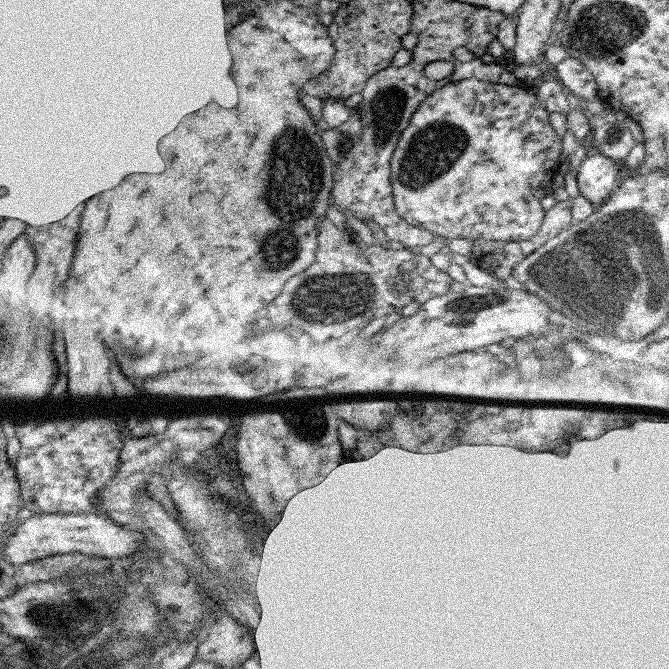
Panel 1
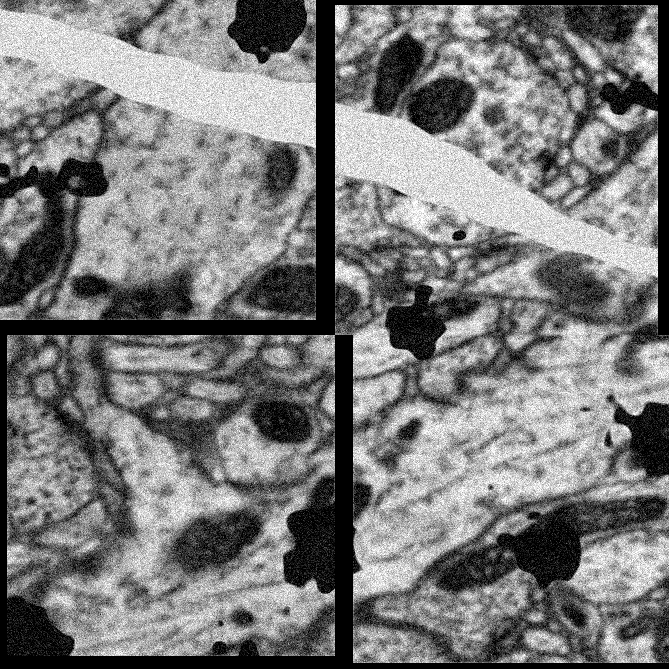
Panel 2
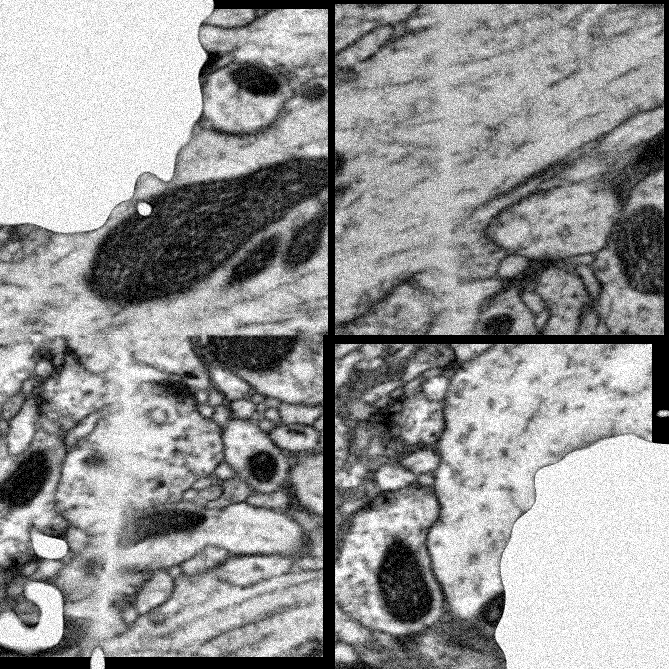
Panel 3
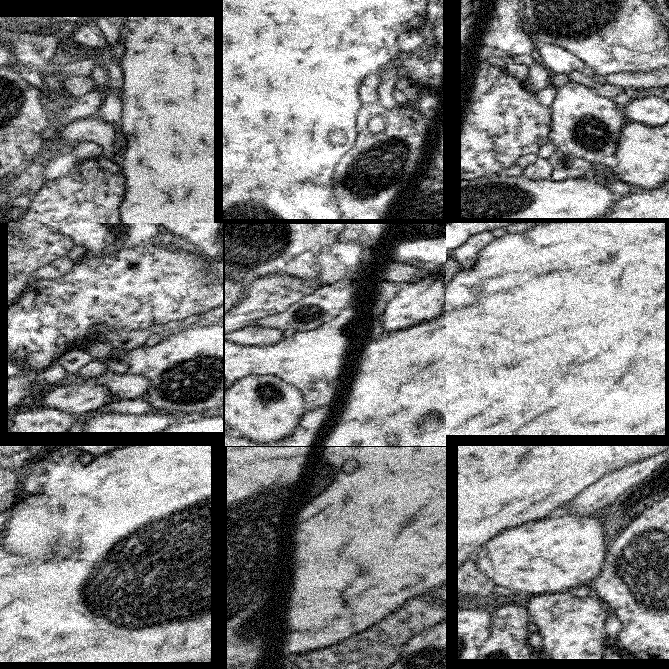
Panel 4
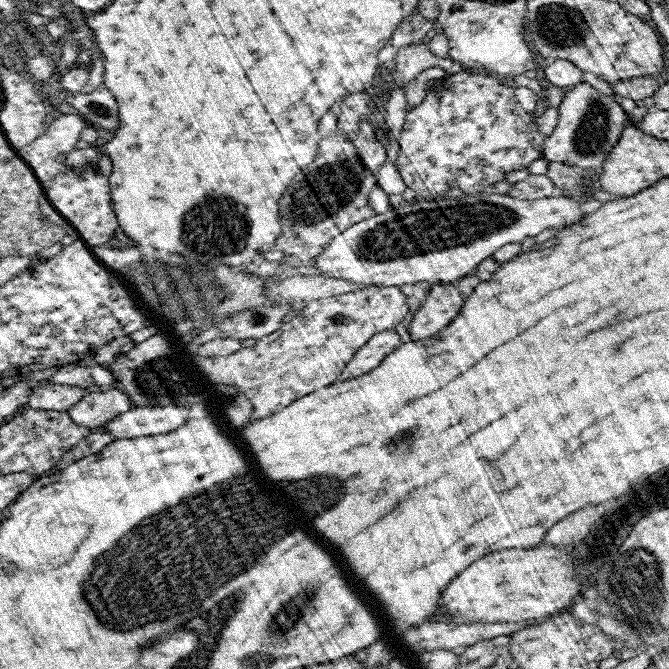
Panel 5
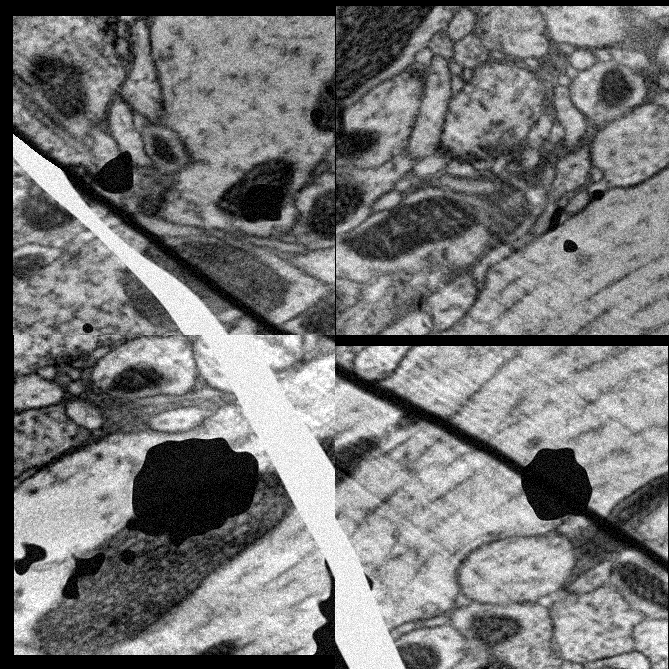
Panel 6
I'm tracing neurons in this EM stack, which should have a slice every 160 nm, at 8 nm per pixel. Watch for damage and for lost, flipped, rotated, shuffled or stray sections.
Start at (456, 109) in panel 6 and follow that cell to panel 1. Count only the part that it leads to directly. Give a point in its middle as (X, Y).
(473, 161)

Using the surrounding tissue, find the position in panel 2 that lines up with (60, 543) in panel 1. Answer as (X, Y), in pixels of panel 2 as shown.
(48, 566)

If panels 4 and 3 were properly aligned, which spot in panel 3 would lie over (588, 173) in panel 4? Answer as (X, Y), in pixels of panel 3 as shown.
(248, 495)

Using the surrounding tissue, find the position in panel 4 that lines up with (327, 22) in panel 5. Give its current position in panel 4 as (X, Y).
(348, 12)

